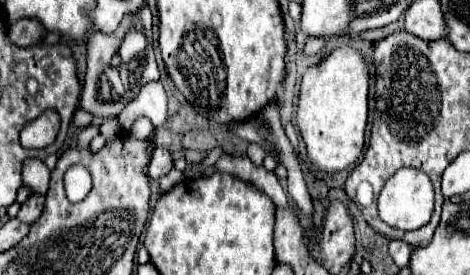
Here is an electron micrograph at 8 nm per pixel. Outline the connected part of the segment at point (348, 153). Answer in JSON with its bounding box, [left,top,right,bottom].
[298,47,368,173]

